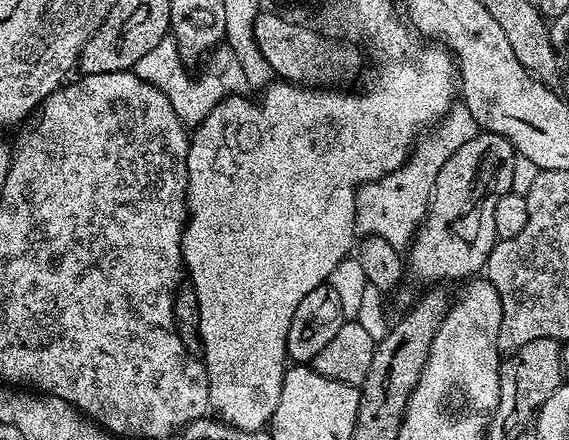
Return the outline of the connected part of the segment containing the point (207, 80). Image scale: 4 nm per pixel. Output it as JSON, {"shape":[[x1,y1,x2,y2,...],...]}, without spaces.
{"shape":[[170,35,160,40,158,46,156,46,154,50,147,51,147,54,143,55,142,59,139,59,139,62,135,64,133,71,137,77,143,78,145,82,149,82,153,86,159,87,159,89,167,95,167,99,174,107,175,113,179,115,181,123,189,127,192,126,194,122,202,121,203,118,223,100,223,98,244,94,249,89,243,67,240,66,239,59,235,56,235,51,232,51,229,45,223,43,217,46,216,49,208,54,206,63,207,67,203,71,204,75,200,81,196,83,193,89,193,83,189,80,189,75,186,71,188,68,184,65,184,62,181,61,178,55,178,45]]}

